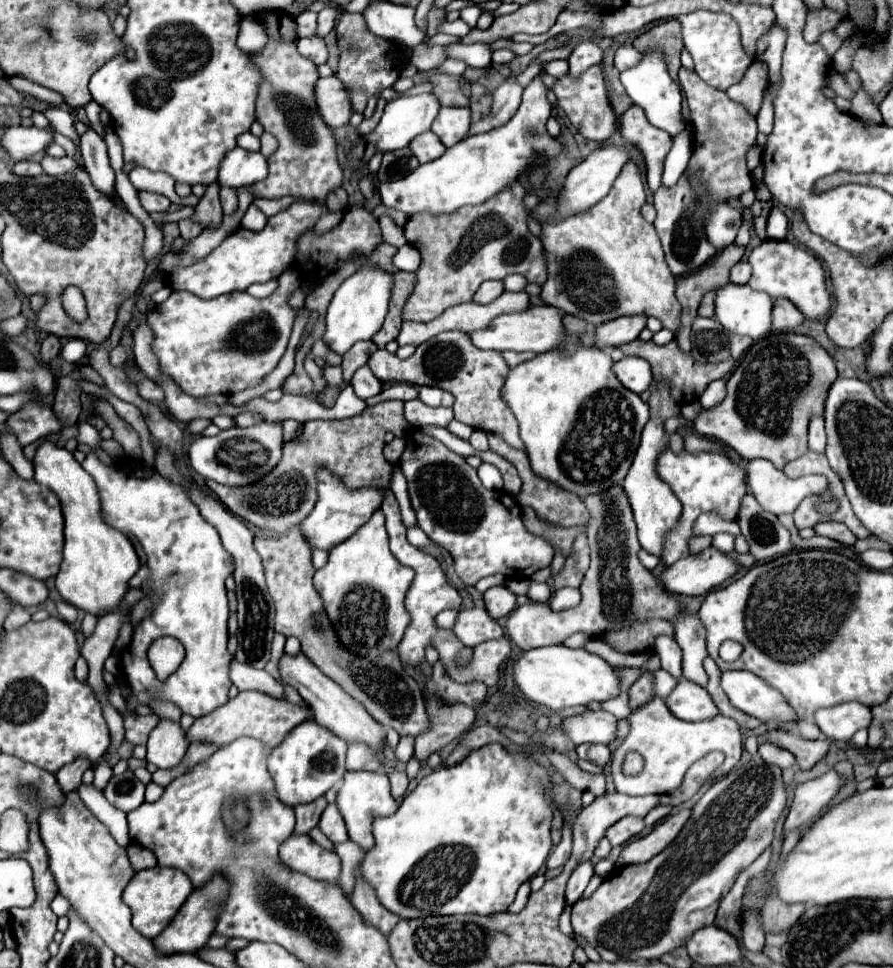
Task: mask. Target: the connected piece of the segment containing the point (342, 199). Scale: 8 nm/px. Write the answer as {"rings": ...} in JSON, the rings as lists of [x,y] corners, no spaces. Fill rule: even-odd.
{"rings":[[[339,187],[339,189],[335,189],[333,193],[329,193],[325,205],[327,205],[329,211],[341,211],[341,209],[347,205],[347,193],[345,193],[345,189]]]}

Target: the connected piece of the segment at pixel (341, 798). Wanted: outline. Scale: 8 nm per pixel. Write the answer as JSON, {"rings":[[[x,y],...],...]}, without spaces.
{"rings":[[[347,771],[343,777],[343,783],[337,791],[337,809],[341,811],[351,841],[363,847],[363,851],[369,851],[373,847],[373,833],[371,823],[375,817],[393,815],[397,811],[397,801],[389,793],[389,779],[383,771]]]}

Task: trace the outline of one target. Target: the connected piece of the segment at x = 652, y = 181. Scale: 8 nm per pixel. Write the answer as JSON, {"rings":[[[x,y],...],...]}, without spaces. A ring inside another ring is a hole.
{"rings":[[[631,105],[621,116],[619,132],[625,141],[641,149],[647,165],[647,183],[649,189],[655,193],[655,189],[661,187],[665,155],[673,145],[671,135],[653,127],[647,121],[643,109],[637,105]]]}

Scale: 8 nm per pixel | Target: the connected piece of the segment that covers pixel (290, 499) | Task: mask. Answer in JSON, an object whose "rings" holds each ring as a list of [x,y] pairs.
{"rings":[[[383,401],[373,407],[367,407],[363,413],[349,417],[349,419],[307,421],[303,425],[305,441],[285,443],[281,463],[261,481],[241,487],[241,489],[233,489],[233,487],[219,485],[215,481],[207,481],[207,487],[221,499],[221,503],[233,515],[241,517],[249,525],[285,533],[291,525],[301,523],[313,511],[317,503],[315,469],[319,465],[339,475],[343,483],[351,489],[389,487],[395,465],[383,457],[387,431],[395,433],[397,437],[403,437],[407,435],[407,431],[411,431],[411,425],[403,417],[403,401]]]}

